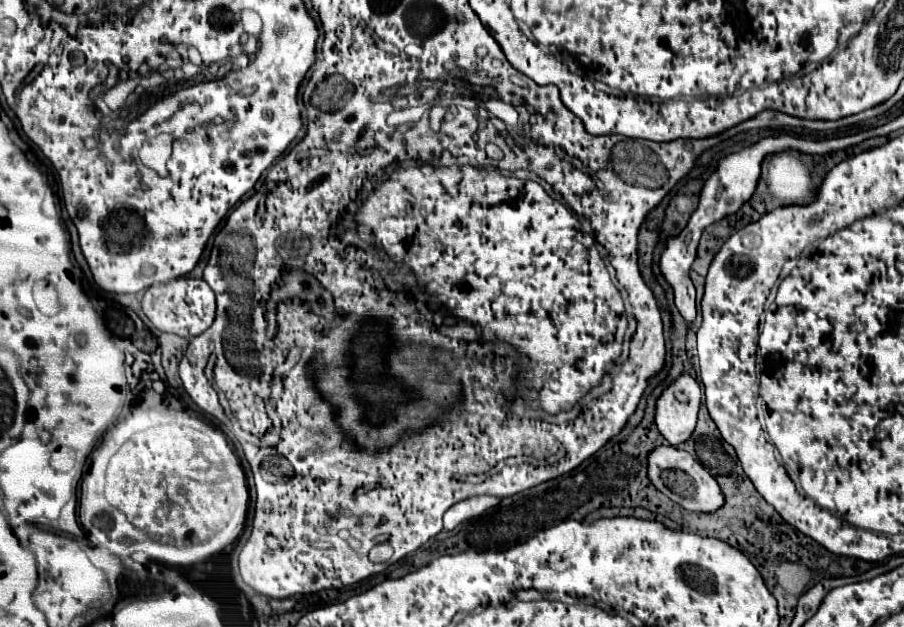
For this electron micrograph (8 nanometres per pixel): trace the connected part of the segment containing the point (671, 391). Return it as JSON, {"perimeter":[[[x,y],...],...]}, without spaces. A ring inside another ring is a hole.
{"perimeter":[[[683,372],[661,392],[655,402],[655,424],[671,446],[679,446],[691,436],[699,404],[701,388],[689,372]]]}

